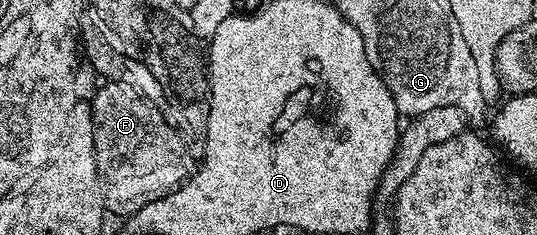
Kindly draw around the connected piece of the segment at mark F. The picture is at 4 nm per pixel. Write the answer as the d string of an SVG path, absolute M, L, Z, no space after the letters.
M104 81L103 87L95 94L95 99L90 99L89 105L91 108L91 119L93 120L93 148L95 149L95 159L97 160L97 176L99 177L99 197L102 198L104 207L108 211L111 210L115 214L123 214L122 216L130 216L136 214L141 208L145 208L145 204L153 204L153 200L157 200L161 196L170 194L179 186L183 185L193 173L193 159L187 150L187 145L183 137L176 132L165 120L162 109L158 105L156 107L150 102L140 91L136 90L134 86L129 84Z

